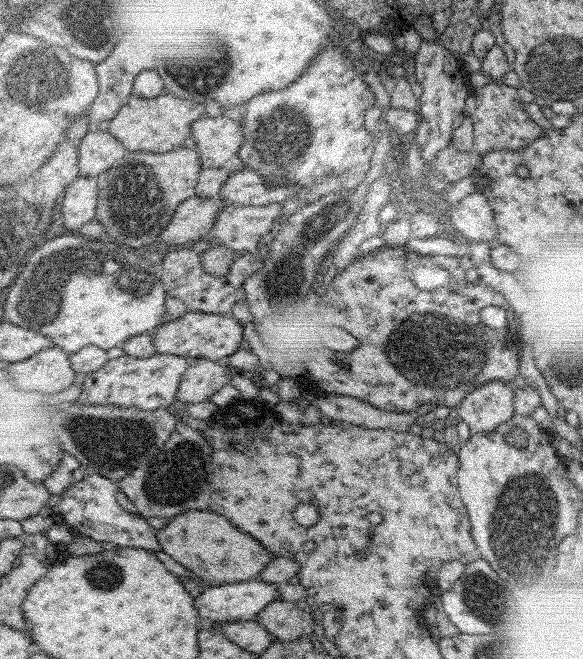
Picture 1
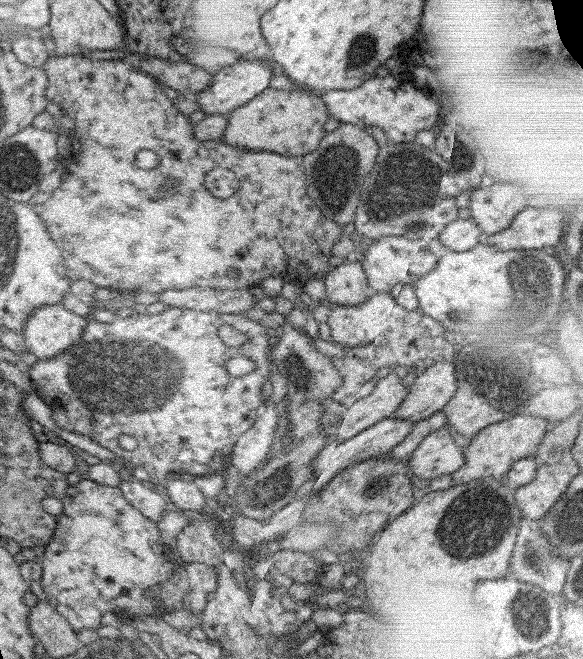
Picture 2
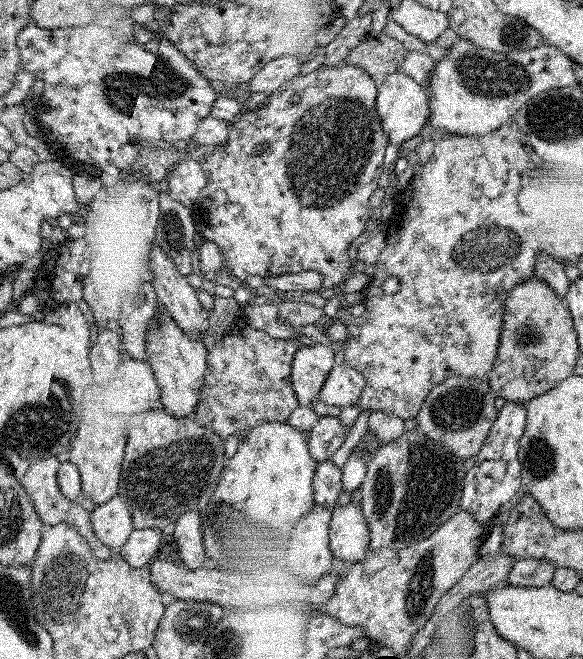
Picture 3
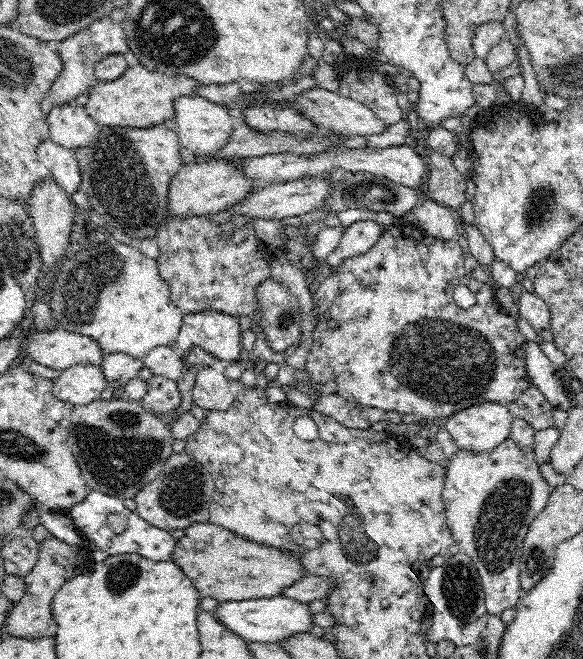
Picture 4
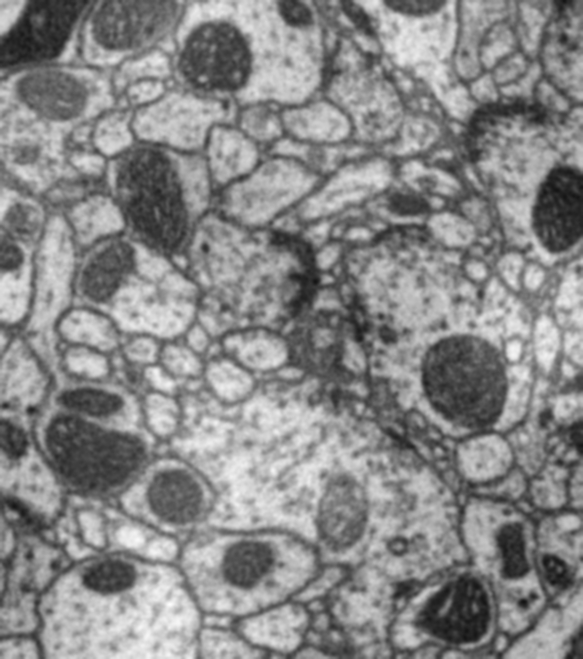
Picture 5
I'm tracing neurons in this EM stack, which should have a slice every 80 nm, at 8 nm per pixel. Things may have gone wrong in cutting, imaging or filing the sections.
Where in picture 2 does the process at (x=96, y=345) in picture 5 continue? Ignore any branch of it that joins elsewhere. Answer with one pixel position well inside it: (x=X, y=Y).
(x=533, y=228)

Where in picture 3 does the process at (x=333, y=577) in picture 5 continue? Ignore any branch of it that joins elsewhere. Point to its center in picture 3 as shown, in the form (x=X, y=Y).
(x=551, y=268)

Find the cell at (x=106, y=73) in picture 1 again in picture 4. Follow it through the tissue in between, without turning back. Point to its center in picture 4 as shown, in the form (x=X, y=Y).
(x=82, y=52)

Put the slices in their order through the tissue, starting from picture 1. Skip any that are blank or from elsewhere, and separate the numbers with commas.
1, 2, 4, 3, 5

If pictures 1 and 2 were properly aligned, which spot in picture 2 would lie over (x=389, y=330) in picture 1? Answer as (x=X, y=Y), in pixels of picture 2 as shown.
(x=189, y=391)

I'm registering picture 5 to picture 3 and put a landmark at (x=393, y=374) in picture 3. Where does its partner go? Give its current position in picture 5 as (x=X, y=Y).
(x=234, y=435)

